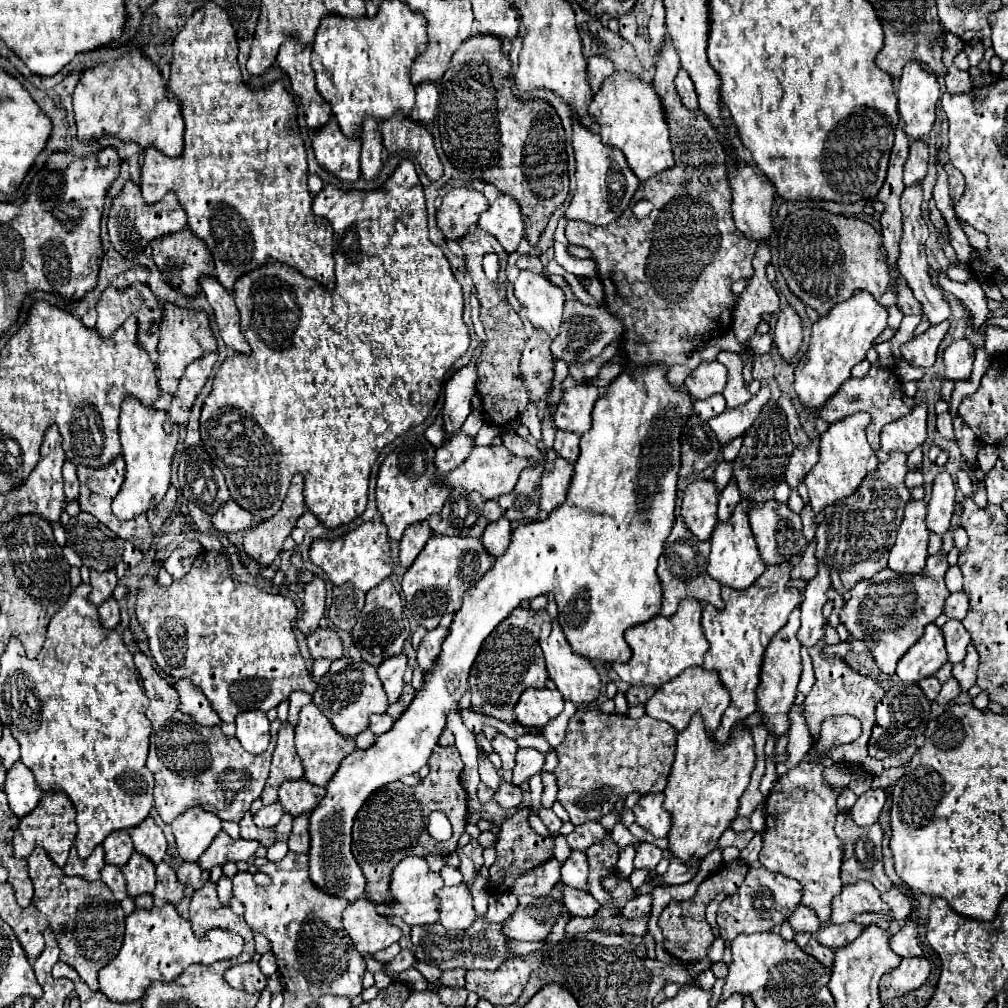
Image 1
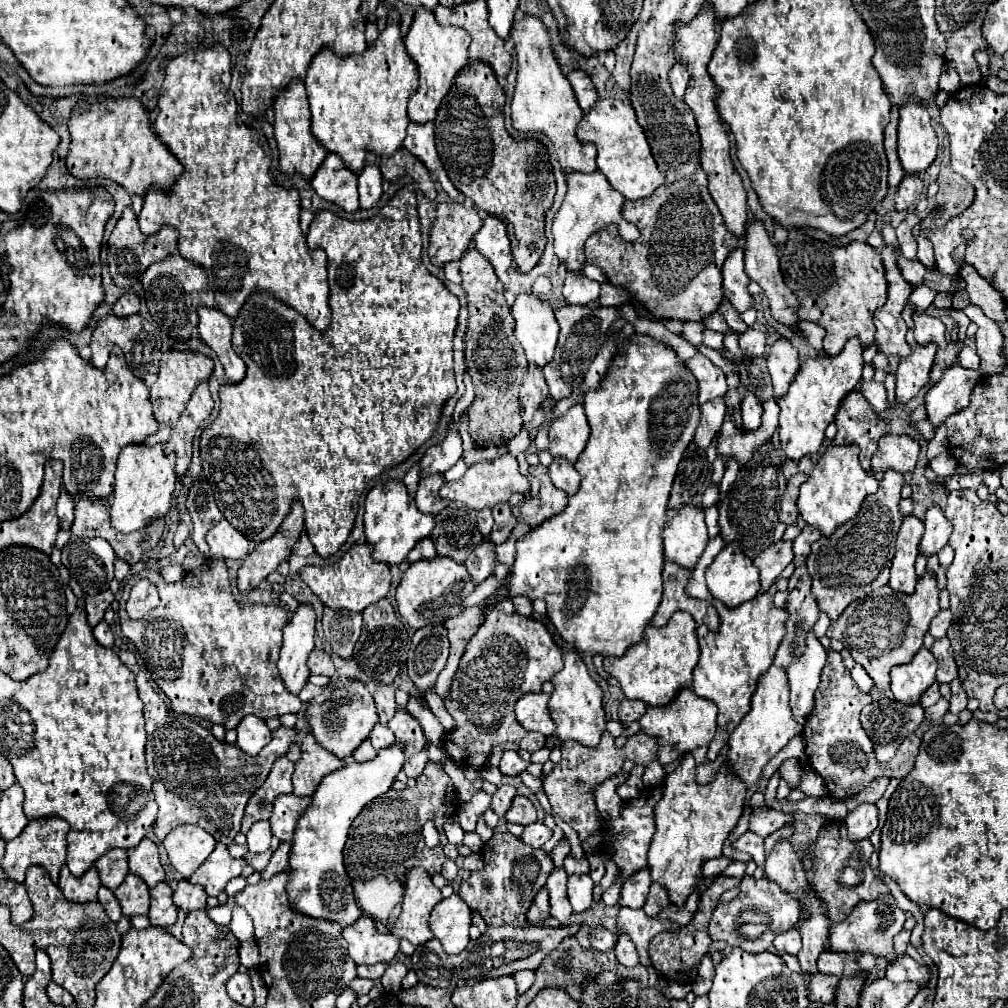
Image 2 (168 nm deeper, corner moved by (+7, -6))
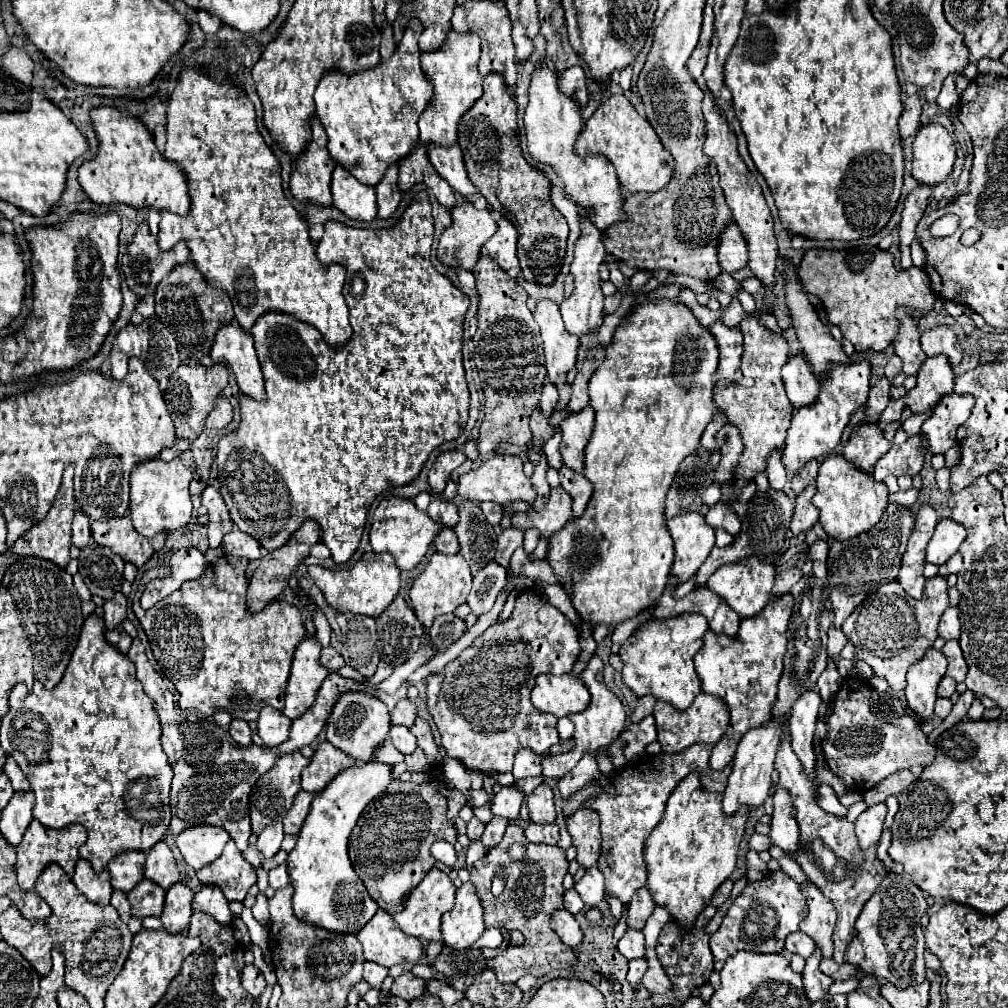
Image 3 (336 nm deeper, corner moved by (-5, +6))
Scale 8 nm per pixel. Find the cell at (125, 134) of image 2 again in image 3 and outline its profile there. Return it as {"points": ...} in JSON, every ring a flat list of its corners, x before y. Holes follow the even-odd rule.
{"points":[[91,108,91,122,97,134,97,154,79,168,79,184,93,202,125,202,135,208,155,206,157,210,171,210,185,216,189,212,189,182,181,164,167,160,141,118,117,108]]}

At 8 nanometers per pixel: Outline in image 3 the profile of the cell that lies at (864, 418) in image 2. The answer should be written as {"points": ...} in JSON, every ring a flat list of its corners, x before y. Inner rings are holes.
{"points":[[877,422,857,424,853,428,853,434,849,442,843,448,843,454,847,460,853,460,861,470,871,472,875,462,887,454,891,448,891,442,885,438,883,430,877,426]]}

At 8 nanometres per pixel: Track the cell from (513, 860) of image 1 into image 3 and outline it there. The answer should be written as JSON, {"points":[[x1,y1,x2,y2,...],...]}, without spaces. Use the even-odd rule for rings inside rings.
{"points":[[511,822,505,830,505,836,499,846,491,848,479,862,471,868,471,884,477,888,477,894,481,898,481,904,485,908,485,926,505,926,507,930,521,930,525,934,525,944,517,948,507,948,505,954,499,954,495,958,487,960,487,966,497,972,497,980,501,982,517,982,525,974,545,974,551,970,567,970,575,966,577,956,571,946,563,944,561,938,549,928,551,912,563,906,563,876,567,874,567,858,565,850,559,846,549,844,531,844,527,842,523,828,515,822],[511,844,523,844,527,850,525,860,513,860,509,856],[497,866,505,866,507,878,505,878,505,890,499,896,491,894,491,878,497,870]]}

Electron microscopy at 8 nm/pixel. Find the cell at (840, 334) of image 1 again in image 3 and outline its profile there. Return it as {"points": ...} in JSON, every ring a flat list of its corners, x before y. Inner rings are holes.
{"points":[[867,360,849,364,829,364,825,372,817,376,819,380,817,400,813,404,797,408,791,418,791,426,787,430,785,452,783,452,783,464,787,470,797,472,805,462,819,456,827,456,837,448,851,412,867,402,869,378,871,378,871,364]]}

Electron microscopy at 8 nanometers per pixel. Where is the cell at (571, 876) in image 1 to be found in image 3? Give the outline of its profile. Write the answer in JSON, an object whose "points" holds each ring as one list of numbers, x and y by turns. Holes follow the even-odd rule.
{"points":[[593,866,585,872,585,876,575,884,575,890,579,892,581,900,587,906,597,906,605,898,605,884,603,884,603,872]]}

